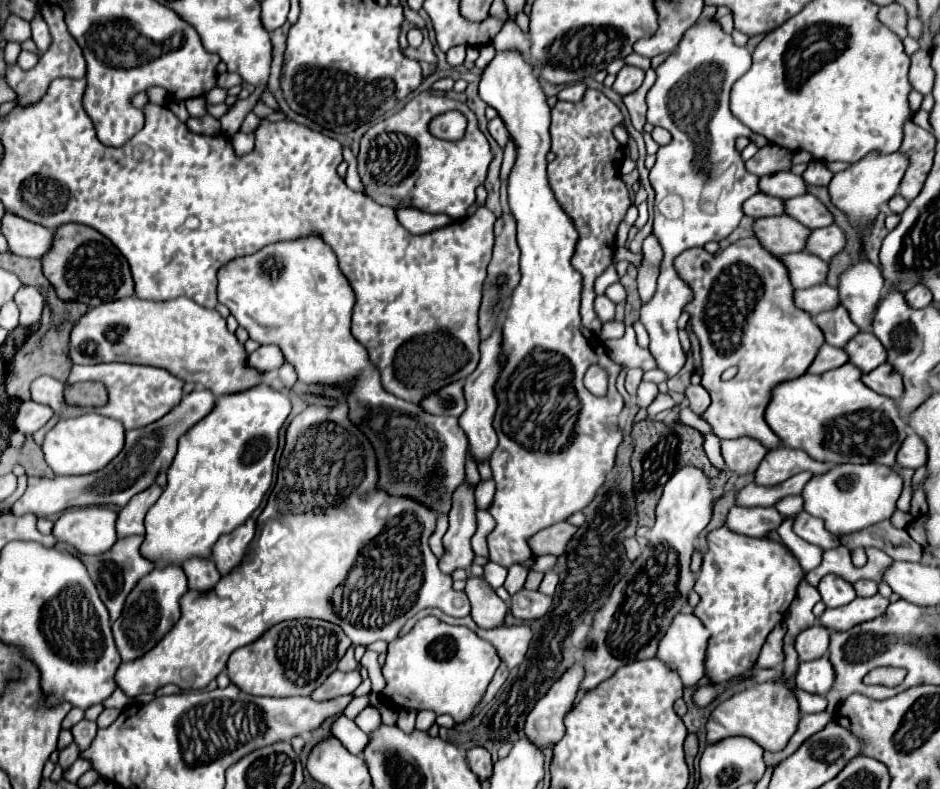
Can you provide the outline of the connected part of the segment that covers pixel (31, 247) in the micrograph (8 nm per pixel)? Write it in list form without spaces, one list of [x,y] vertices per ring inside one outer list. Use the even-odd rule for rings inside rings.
[[[6,214],[2,218],[2,234],[6,236],[10,250],[16,256],[24,258],[42,258],[50,252],[54,234],[40,224],[20,220],[14,214]]]

